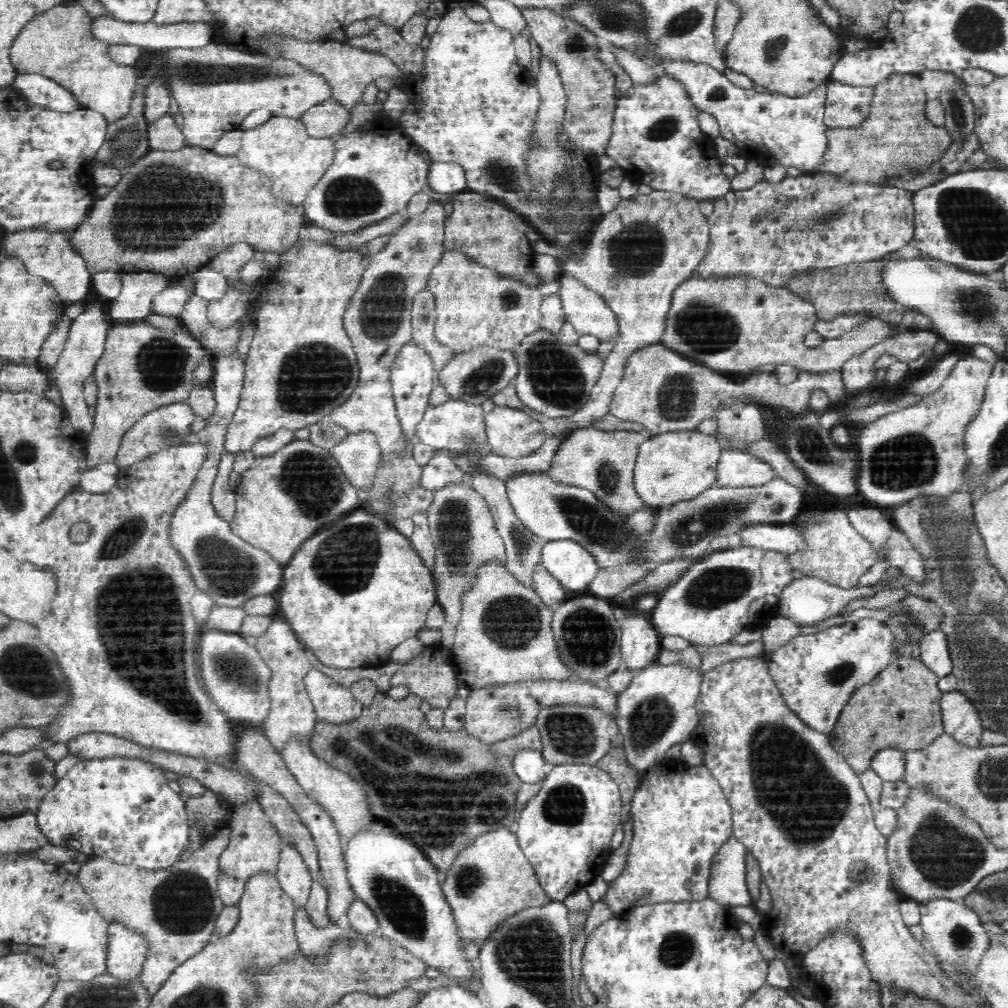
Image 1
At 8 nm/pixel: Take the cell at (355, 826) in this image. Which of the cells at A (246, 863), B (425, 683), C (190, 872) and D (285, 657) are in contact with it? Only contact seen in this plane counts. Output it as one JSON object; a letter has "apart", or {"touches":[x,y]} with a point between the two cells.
{"A":"apart","B":"apart","C":"apart","D":{"touches":[296,737]}}

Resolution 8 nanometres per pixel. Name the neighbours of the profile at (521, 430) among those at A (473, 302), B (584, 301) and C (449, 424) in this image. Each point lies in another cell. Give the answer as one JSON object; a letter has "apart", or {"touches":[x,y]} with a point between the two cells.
{"A":"apart","B":"apart","C":{"touches":[485,433]}}

